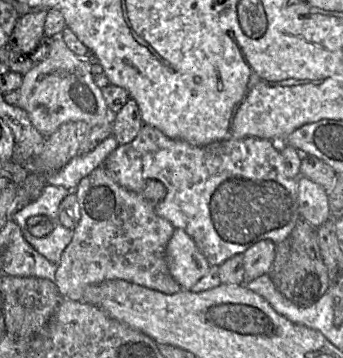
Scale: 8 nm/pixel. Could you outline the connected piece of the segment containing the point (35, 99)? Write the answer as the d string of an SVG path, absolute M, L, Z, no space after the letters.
M62 32L51 38L53 40L48 56L23 75L23 82L18 90L20 93L19 107L26 111L32 125L45 138L53 134L62 124L76 121L86 122L90 126L111 123L113 132L114 114L110 112L101 89L94 83L86 59L78 57L67 47L62 38Z

